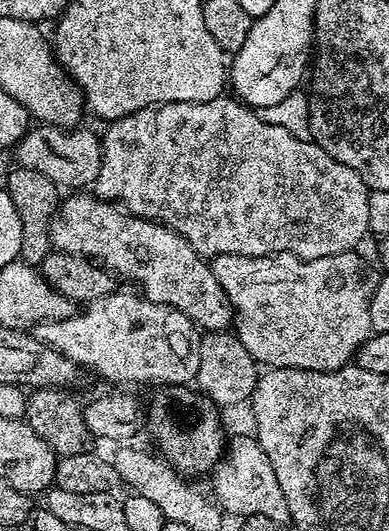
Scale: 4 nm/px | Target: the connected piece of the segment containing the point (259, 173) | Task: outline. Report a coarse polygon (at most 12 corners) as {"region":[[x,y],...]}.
{"region":[[223,95],[105,126],[95,198],[203,259],[357,250],[366,188]]}

